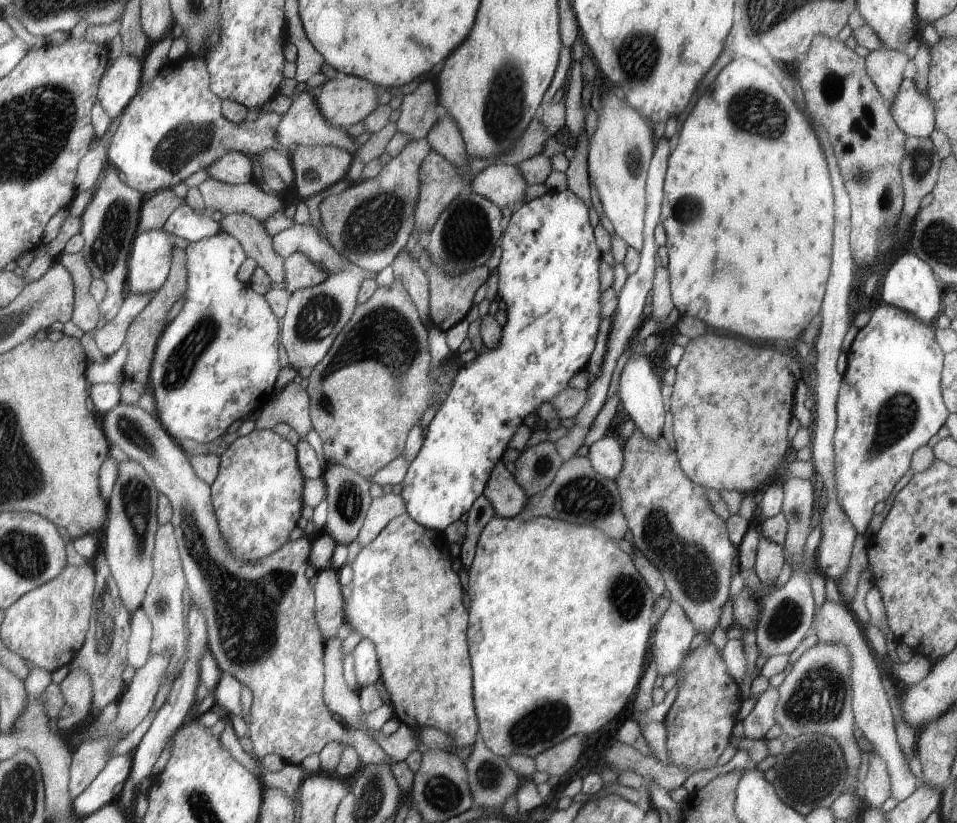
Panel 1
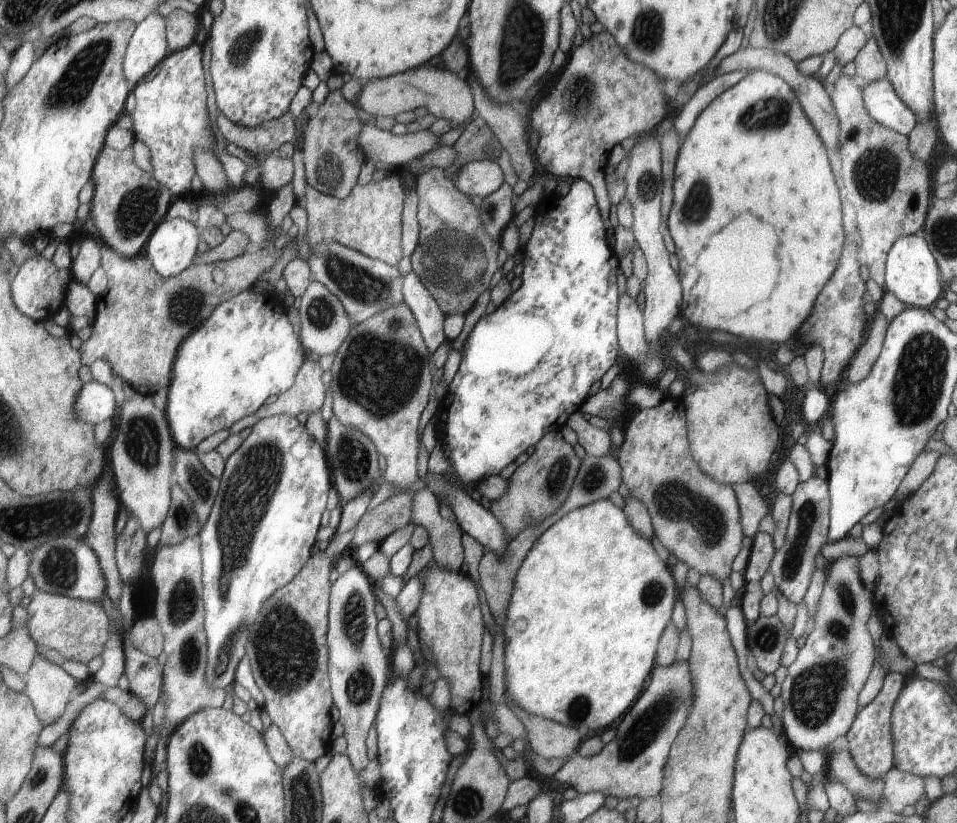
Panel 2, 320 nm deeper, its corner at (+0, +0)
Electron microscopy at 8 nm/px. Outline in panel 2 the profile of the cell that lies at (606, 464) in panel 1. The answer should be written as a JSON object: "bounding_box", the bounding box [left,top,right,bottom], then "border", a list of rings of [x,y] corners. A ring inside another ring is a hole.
{"bounding_box":[567,412,611,457],"border":[[[575,412],[567,420],[567,427],[577,434],[577,443],[591,457],[605,456],[611,446],[607,431],[599,430],[583,420],[582,413]]]}

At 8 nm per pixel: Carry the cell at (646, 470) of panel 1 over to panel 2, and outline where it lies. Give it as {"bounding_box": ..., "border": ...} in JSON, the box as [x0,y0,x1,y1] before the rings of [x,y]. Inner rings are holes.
{"bounding_box":[616,398,741,582],"border":[[[662,398],[653,408],[635,412],[626,422],[623,442],[619,446],[616,462],[620,467],[621,483],[627,487],[629,496],[643,502],[654,536],[669,554],[683,562],[688,569],[695,569],[699,576],[713,576],[717,582],[729,577],[731,562],[741,548],[739,508],[732,486],[711,480],[689,454],[685,430],[683,404],[672,398]]]}

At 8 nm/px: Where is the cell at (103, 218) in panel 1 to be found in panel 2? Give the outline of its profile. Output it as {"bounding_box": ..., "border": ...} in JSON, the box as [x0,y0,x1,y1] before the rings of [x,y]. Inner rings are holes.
{"bounding_box":[88,146,172,258],"border":[[[104,146],[95,164],[92,180],[96,190],[88,218],[89,226],[99,234],[104,244],[123,258],[134,258],[143,253],[151,234],[164,222],[172,206],[171,190],[159,184],[152,173],[141,170],[135,164],[131,146],[121,151]]]}

